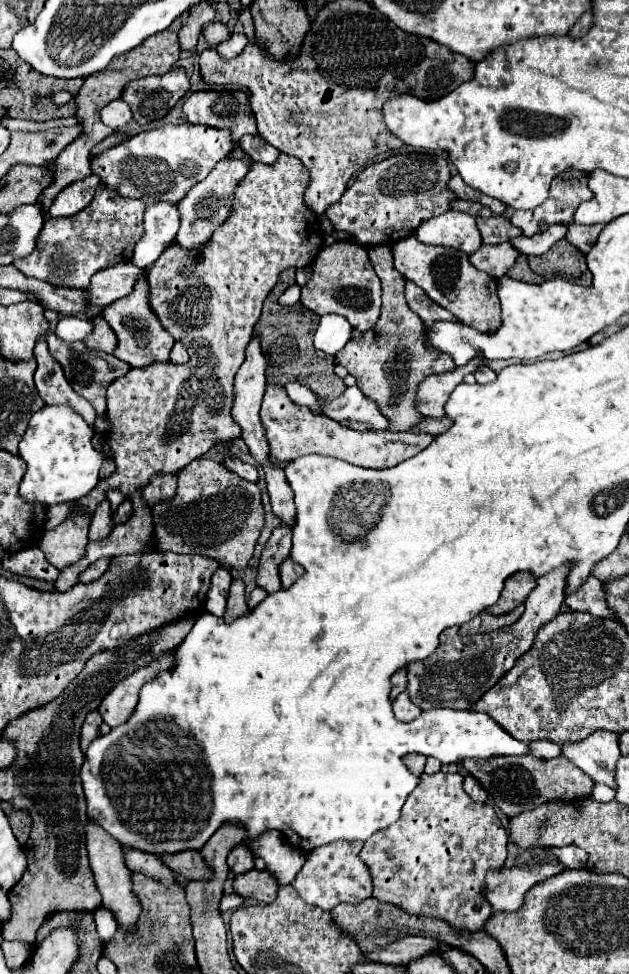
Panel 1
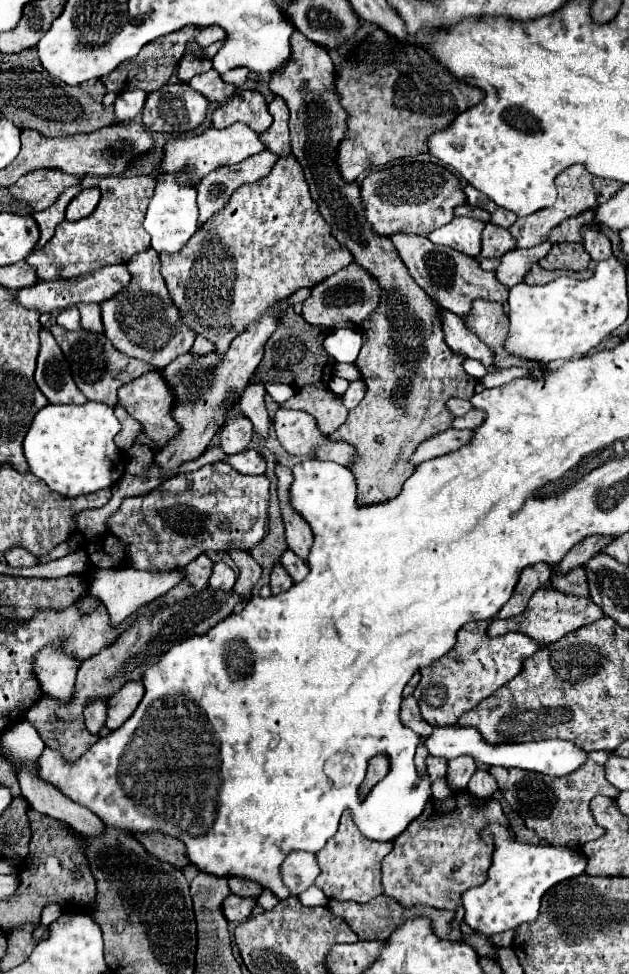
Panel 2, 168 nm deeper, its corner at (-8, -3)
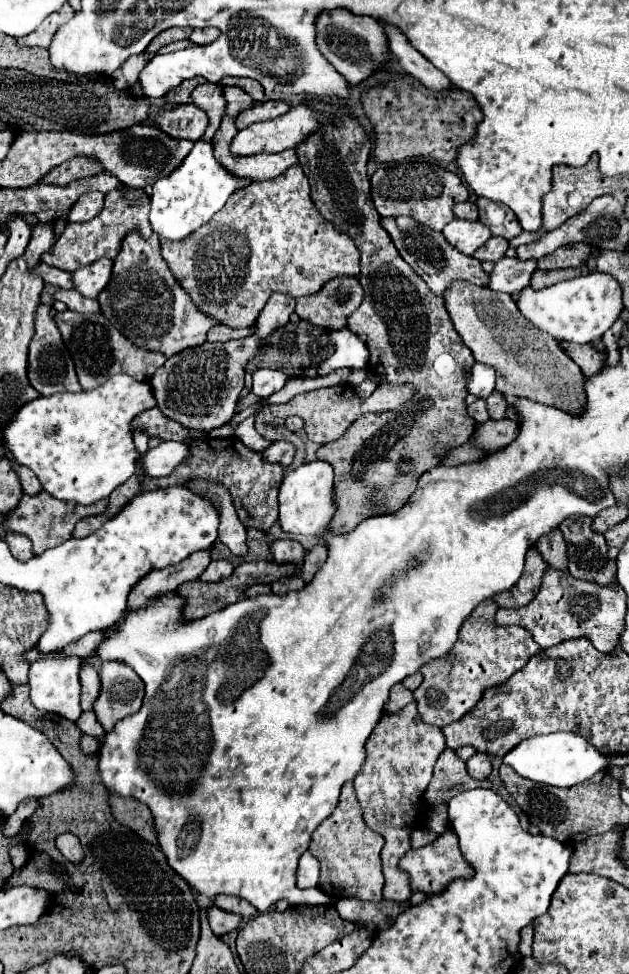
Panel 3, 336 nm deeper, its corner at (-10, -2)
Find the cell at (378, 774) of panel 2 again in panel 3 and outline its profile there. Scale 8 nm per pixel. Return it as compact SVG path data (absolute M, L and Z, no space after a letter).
M409 703L395 715L385 715L365 743L365 763L355 777L355 791L363 807L363 819L367 827L385 837L385 847L381 851L385 899L407 901L411 897L409 875L399 869L399 859L411 847L411 831L421 827L427 819L429 809L425 809L423 793L431 781L433 765L443 749L445 739L441 729L423 723L419 719L415 703Z

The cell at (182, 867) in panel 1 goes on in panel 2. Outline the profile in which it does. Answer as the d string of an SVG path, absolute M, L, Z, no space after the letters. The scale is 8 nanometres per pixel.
M155 832L155 834L137 834L135 836L139 842L143 842L145 850L155 856L157 860L163 860L175 868L185 868L189 864L189 858L187 858L187 852L185 852L185 844L171 838L171 836L165 836L161 832Z

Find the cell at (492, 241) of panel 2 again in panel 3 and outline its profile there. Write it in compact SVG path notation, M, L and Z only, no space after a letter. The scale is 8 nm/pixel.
M491 237L483 247L479 247L475 253L473 253L473 257L477 259L477 261L499 261L503 255L505 255L505 251L509 249L509 243L505 241L505 239L499 239L499 237Z

